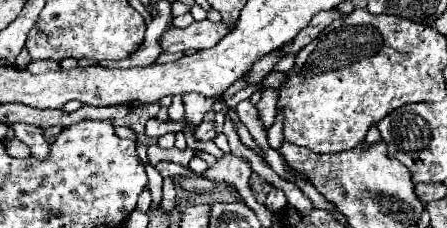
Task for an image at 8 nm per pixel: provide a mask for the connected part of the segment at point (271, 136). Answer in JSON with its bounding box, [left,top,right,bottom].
[267,110,284,150]

